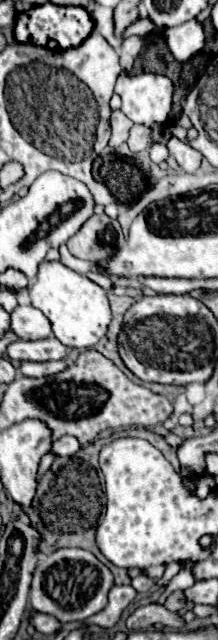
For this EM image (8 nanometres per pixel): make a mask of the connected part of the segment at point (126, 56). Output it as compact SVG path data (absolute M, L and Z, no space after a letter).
M128 37L124 43L122 43L122 51L120 51L120 65L124 71L130 71L132 69L132 63L134 59L138 57L142 49L142 39L140 37Z

